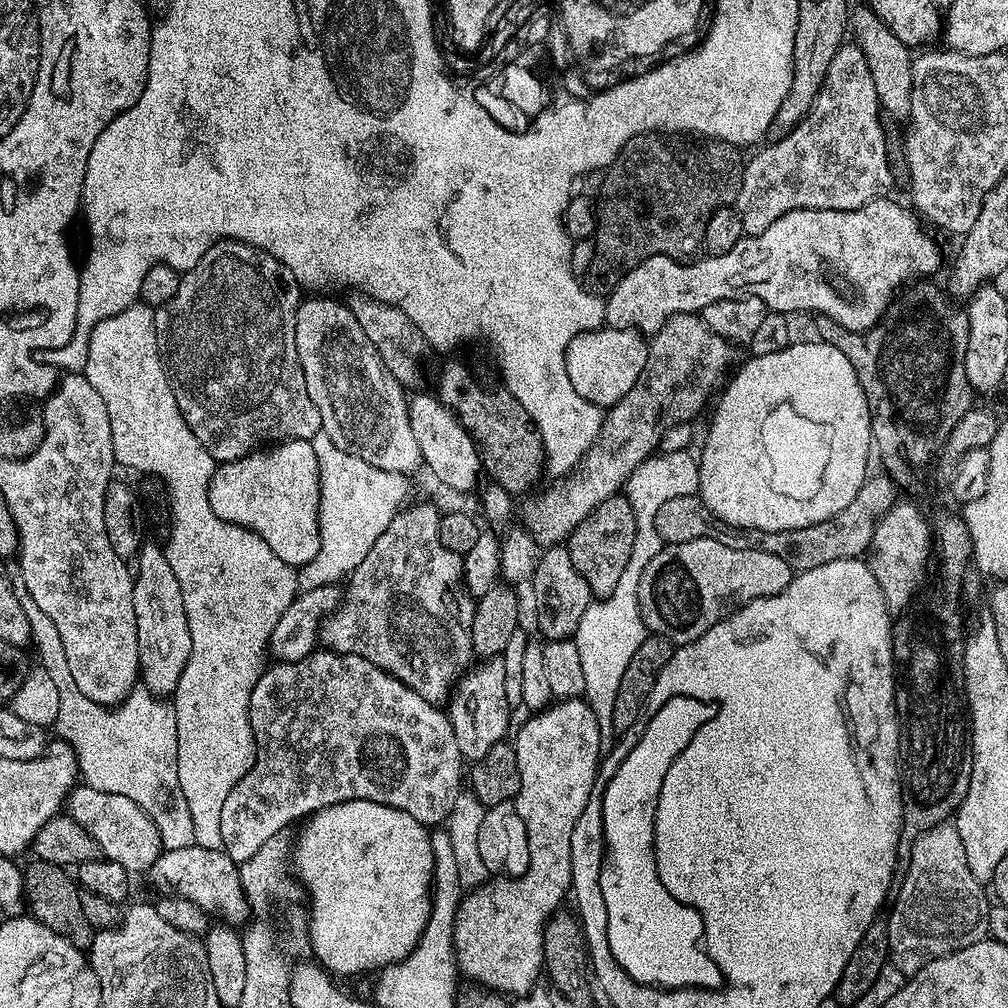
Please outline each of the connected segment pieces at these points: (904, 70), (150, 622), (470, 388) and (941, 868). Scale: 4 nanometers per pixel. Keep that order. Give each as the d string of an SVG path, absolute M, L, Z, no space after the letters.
M867 6L853 7L850 12L850 32L855 43L860 45L866 58L866 66L870 66L870 78L874 86L874 94L878 94L883 115L893 116L901 122L907 121L912 114L912 62L913 53L908 45L884 25L884 20L878 18Z
M145 543L138 553L140 565L134 568L132 589L134 590L134 618L138 626L138 658L139 677L143 687L161 698L169 697L175 693L178 679L190 658L190 626L186 622L186 606L182 606L182 586L174 578L170 564L166 562L166 554L158 543Z
M448 360L440 368L440 381L434 388L435 395L445 406L455 412L462 427L469 432L483 471L493 485L505 488L507 492L524 492L545 471L544 443L536 433L530 414L522 410L520 400L508 393L507 387L500 386L497 392L480 388L472 372L460 360Z
M945 822L926 830L914 842L914 850L910 858L910 870L906 870L906 882L898 886L900 892L891 901L892 917L887 917L888 955L890 963L911 978L922 966L926 966L939 956L962 950L966 946L974 946L974 942L985 939L988 933L988 911L990 901L984 897L985 885L974 874L970 874L970 866L966 866L966 846L962 846L962 838L958 838L955 823Z

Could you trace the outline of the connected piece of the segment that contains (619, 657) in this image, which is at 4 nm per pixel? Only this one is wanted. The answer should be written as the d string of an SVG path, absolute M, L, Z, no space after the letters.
M688 450L657 451L630 474L626 495L634 508L636 523L636 541L630 550L630 562L626 562L626 570L622 570L622 579L618 586L614 586L614 594L593 599L586 614L582 614L582 622L578 622L574 643L578 646L578 659L582 661L583 699L587 700L590 710L594 710L594 718L598 718L599 752L604 758L615 751L613 718L618 715L616 704L624 675L628 667L633 667L634 654L646 637L644 619L638 606L638 582L642 578L642 570L650 566L650 558L654 558L662 547L654 518L658 518L662 502L670 502L670 498L695 496L700 491L700 466L697 457L690 453Z

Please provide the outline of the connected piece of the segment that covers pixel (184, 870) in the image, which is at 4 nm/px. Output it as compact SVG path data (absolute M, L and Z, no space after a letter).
M191 844L182 850L161 851L150 870L151 876L157 893L186 898L194 902L194 906L202 906L202 910L209 914L216 911L219 919L227 925L244 926L250 919L240 869L222 850L206 850Z

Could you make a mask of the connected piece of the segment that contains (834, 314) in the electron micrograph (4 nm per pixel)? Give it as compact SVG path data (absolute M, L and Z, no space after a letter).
M888 199L872 200L868 204L863 204L861 208L855 208L854 210L822 210L821 208L790 210L782 218L778 218L778 222L766 226L766 230L762 230L762 234L757 236L745 235L743 240L739 240L726 254L721 256L705 255L703 257L704 260L696 258L691 262L671 260L668 256L646 258L646 262L634 266L634 270L630 270L630 274L626 274L626 278L622 278L622 282L618 282L616 289L608 293L604 301L604 324L609 328L635 328L641 334L655 334L672 316L686 314L687 312L700 314L704 307L711 303L716 303L720 299L753 296L754 298L760 298L766 308L773 312L783 314L791 314L790 312L812 312L811 314L816 316L825 316L834 322L838 322L851 332L867 332L868 329L875 326L884 317L884 313L888 311L893 303L894 293L897 290L903 289L905 285L915 281L917 278L931 277L928 275L931 272L938 271L940 268L940 248L936 245L935 238L927 232L929 229L907 207L904 209L902 205L895 204L894 201Z

